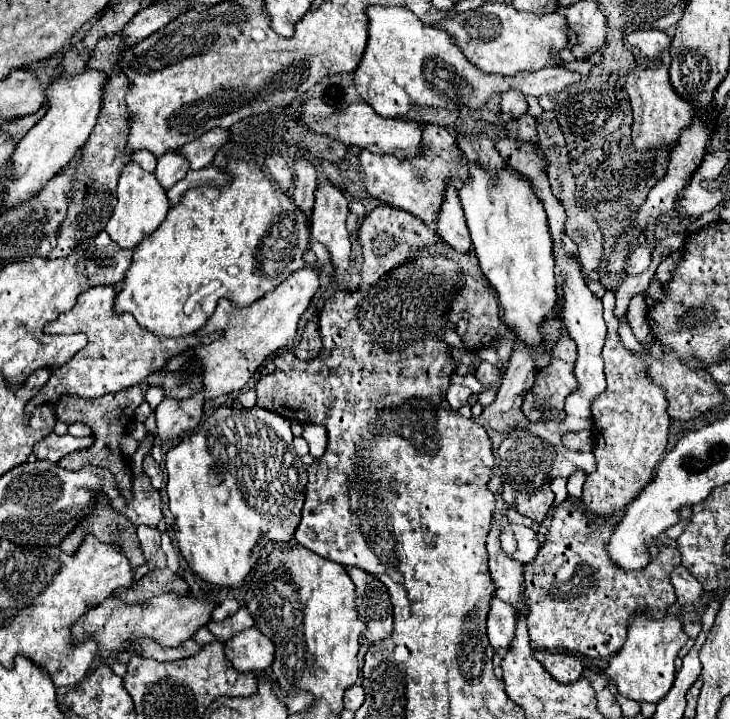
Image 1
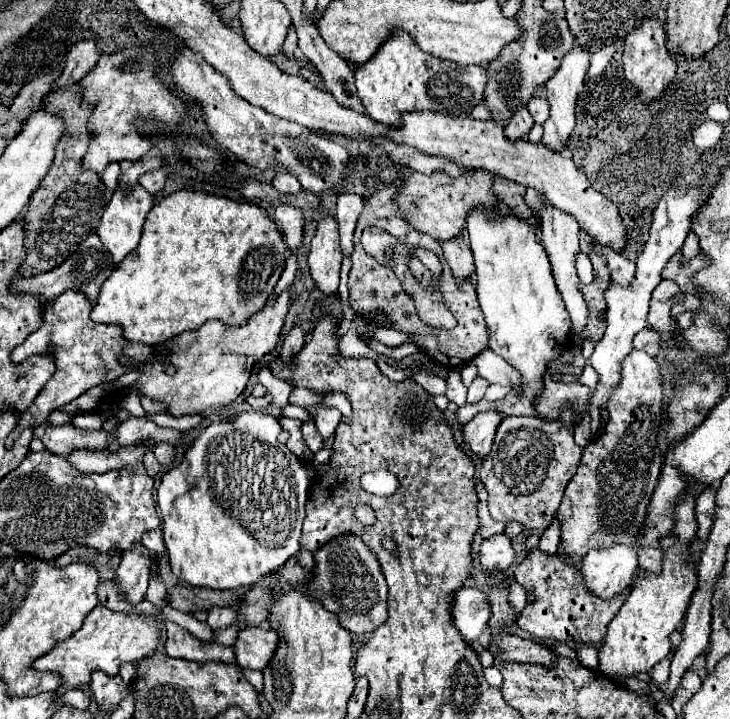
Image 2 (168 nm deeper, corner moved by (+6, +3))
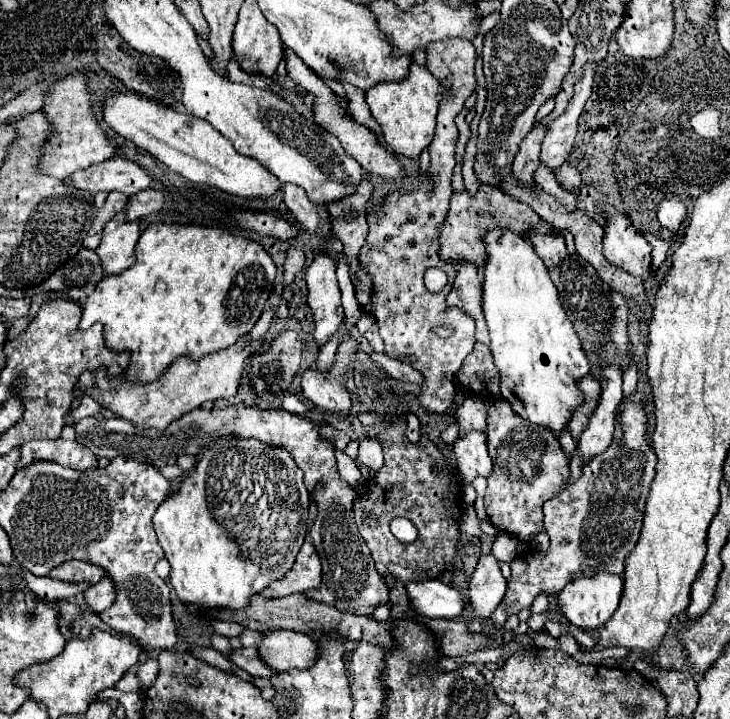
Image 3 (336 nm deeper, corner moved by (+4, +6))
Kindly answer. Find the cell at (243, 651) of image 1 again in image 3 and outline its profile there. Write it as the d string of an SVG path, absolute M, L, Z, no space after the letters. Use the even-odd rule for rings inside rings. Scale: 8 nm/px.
M273 631L265 633L259 653L277 671L309 669L319 657L319 645L307 633Z

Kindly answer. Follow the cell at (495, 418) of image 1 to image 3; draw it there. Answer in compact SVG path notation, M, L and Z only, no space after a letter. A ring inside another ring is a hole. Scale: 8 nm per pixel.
M471 431L453 445L457 459L457 477L463 485L471 485L477 477L489 477L493 471L491 457L487 453L487 435L483 431Z

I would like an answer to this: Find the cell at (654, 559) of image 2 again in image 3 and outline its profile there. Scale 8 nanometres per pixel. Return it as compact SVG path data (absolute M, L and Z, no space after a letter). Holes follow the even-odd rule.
M633 393L621 405L619 419L625 435L623 443L611 443L605 453L593 457L593 461L585 465L583 475L575 483L557 493L557 497L545 501L543 519L551 545L547 551L525 551L513 559L507 595L487 619L493 629L501 629L509 615L529 609L537 595L557 595L577 577L591 577L597 571L623 573L625 557L631 553L641 533L645 499L655 479L657 455L645 439L647 417L639 393Z

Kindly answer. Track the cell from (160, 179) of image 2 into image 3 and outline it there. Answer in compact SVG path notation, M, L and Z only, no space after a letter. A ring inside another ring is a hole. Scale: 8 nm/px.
M115 157L103 163L91 165L89 169L81 169L65 177L63 183L89 193L121 191L125 195L133 195L143 189L149 189L151 177L133 161Z

